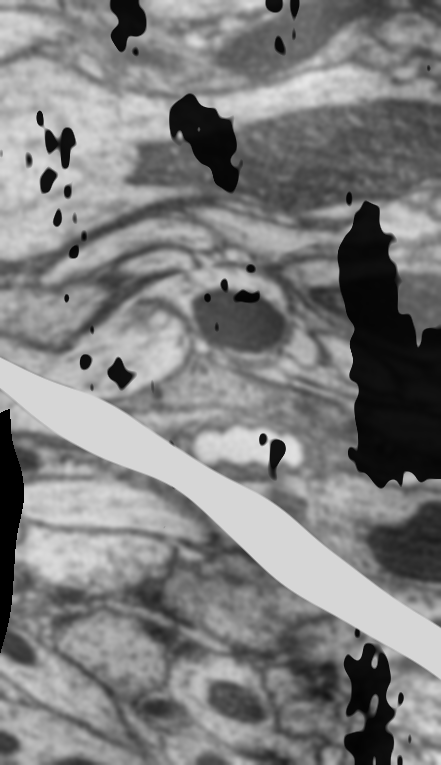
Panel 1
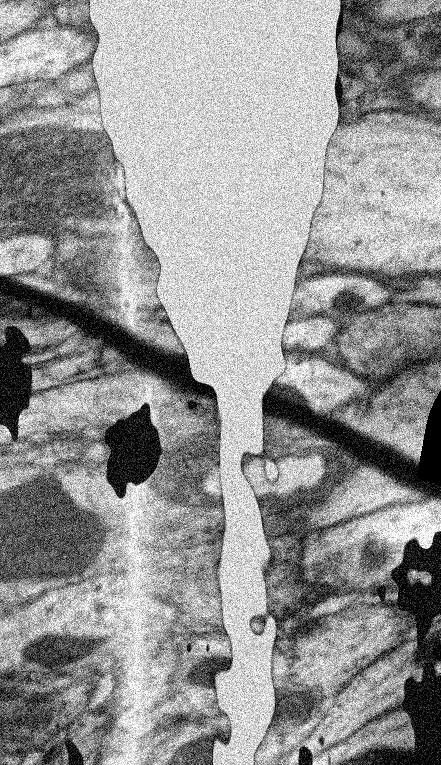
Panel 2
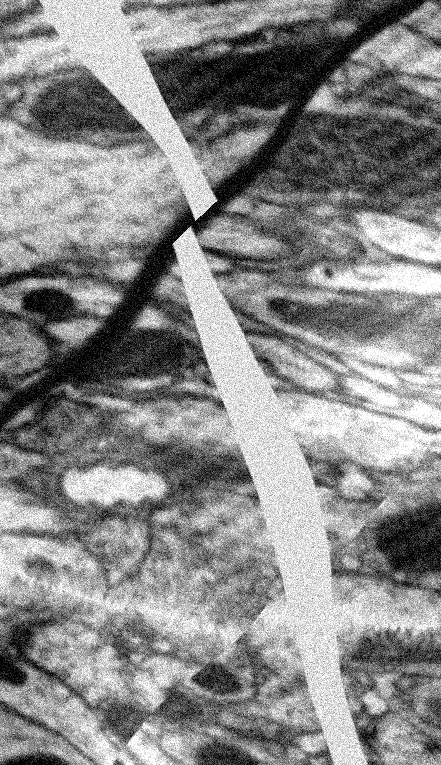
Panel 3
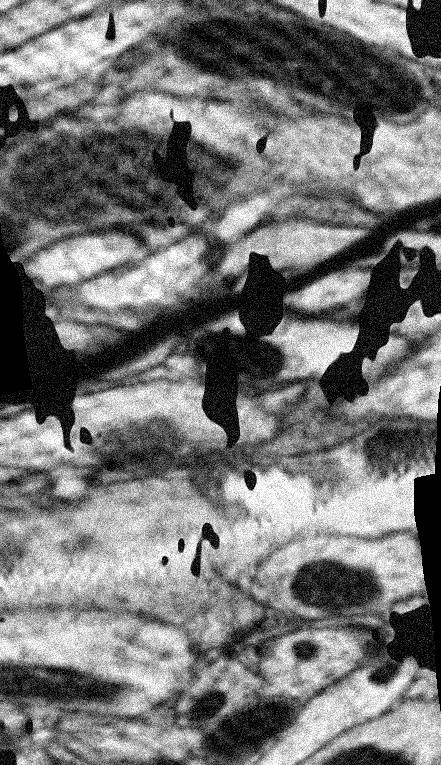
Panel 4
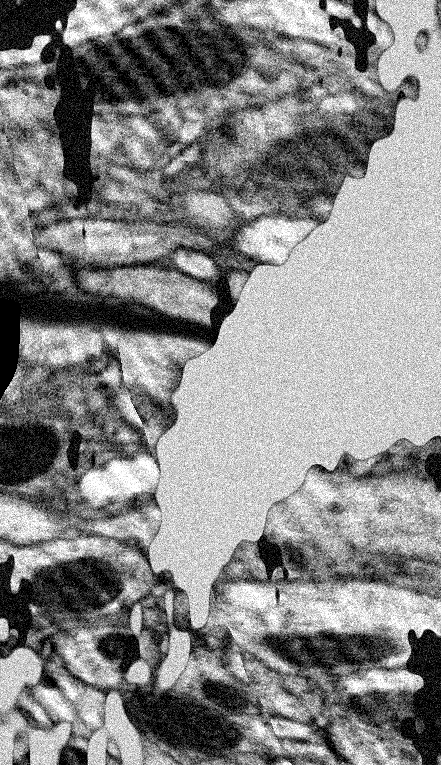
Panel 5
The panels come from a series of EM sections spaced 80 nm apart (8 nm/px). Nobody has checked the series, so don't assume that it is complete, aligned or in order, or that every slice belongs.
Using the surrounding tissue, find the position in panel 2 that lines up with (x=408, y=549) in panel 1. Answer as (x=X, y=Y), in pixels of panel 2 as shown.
(x=73, y=536)

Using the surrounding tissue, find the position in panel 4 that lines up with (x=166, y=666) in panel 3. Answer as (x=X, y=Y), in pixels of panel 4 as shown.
(x=220, y=668)

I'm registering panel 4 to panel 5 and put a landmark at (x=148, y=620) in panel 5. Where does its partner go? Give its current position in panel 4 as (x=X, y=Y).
(x=268, y=632)

